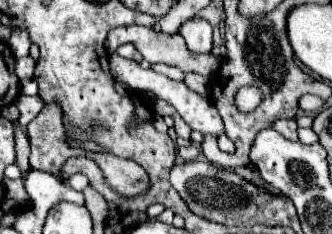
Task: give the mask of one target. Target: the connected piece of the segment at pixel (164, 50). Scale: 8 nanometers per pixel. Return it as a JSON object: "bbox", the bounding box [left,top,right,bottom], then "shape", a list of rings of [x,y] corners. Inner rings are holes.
{"bbox":[106,26,220,78],"shape":[[[120,26],[120,28],[112,28],[106,36],[106,50],[110,54],[116,52],[116,48],[120,44],[126,44],[126,42],[132,42],[138,52],[150,62],[150,64],[156,64],[156,62],[164,62],[168,66],[176,66],[180,68],[182,72],[198,72],[206,78],[212,78],[218,68],[220,68],[220,60],[212,54],[206,54],[206,56],[198,56],[190,53],[188,50],[184,38],[179,33],[175,33],[174,36],[170,34],[162,34],[162,36],[154,36],[154,32],[150,32],[150,28],[144,28],[144,26]]]}

